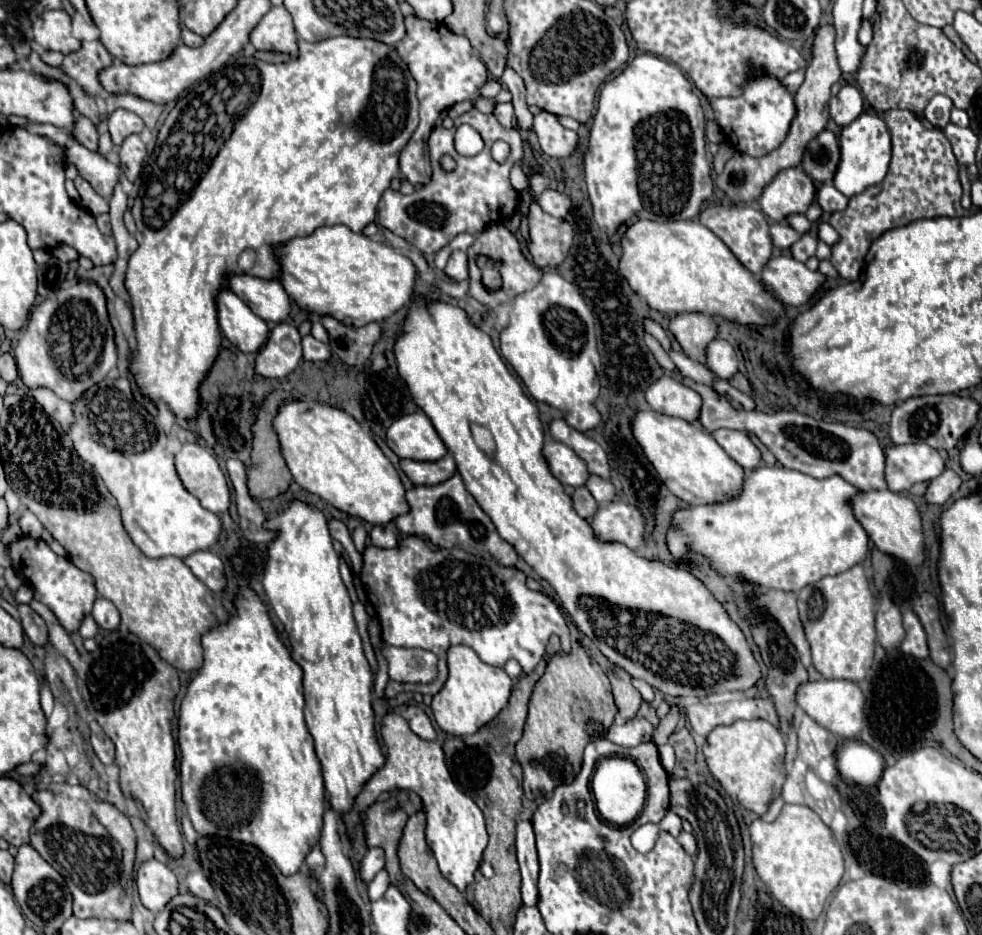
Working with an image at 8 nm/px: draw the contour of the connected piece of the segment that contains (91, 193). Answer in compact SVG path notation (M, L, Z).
M76 177L76 179L74 179L74 185L76 185L76 189L78 189L80 197L82 197L82 205L84 205L86 211L90 211L92 215L108 213L108 201L106 201L104 197L100 197L100 195L90 187L88 181Z

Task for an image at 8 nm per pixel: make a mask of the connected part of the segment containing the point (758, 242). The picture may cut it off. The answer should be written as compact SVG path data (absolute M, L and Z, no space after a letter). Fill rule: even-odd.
M712 205L700 213L700 223L706 225L714 235L718 235L746 269L750 269L756 277L760 277L762 267L772 257L774 247L770 239L770 225L758 207L754 205L734 205L734 207Z

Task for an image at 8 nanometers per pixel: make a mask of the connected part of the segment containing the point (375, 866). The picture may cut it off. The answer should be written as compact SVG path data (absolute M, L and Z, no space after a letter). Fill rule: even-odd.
M372 847L368 849L364 861L362 861L362 867L360 867L360 873L362 873L362 879L364 881L372 881L374 875L384 867L384 851L380 847Z

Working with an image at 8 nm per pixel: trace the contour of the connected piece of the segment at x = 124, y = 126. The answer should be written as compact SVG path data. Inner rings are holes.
M116 109L116 111L108 117L108 121L106 121L106 129L110 131L114 145L120 145L128 135L132 135L132 133L142 133L144 121L142 121L136 113L132 113L132 111Z

